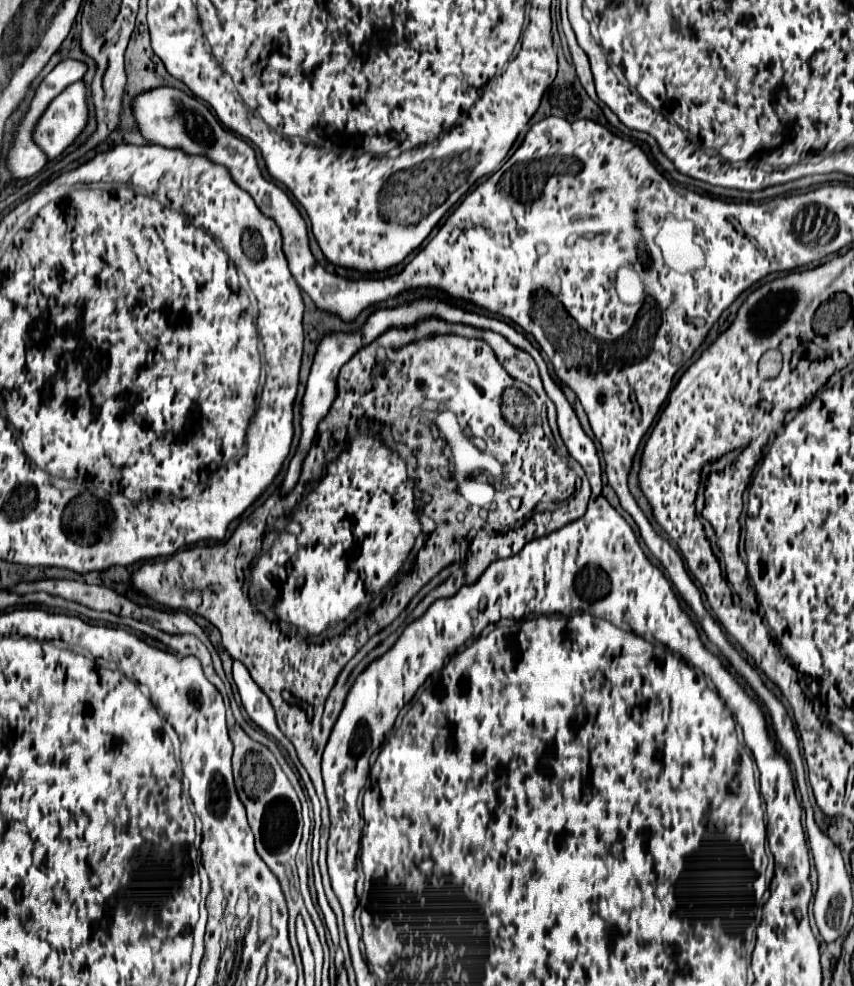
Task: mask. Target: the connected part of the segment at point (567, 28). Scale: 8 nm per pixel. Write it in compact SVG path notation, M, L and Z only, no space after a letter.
M567 15L563 17L563 31L565 31L565 37L567 37L567 43L569 43L569 49L571 49L571 55L573 55L573 65L577 71L591 71L589 69L589 59L585 55L585 51L581 51L577 39L575 39L575 33L571 29L571 23L567 19Z

